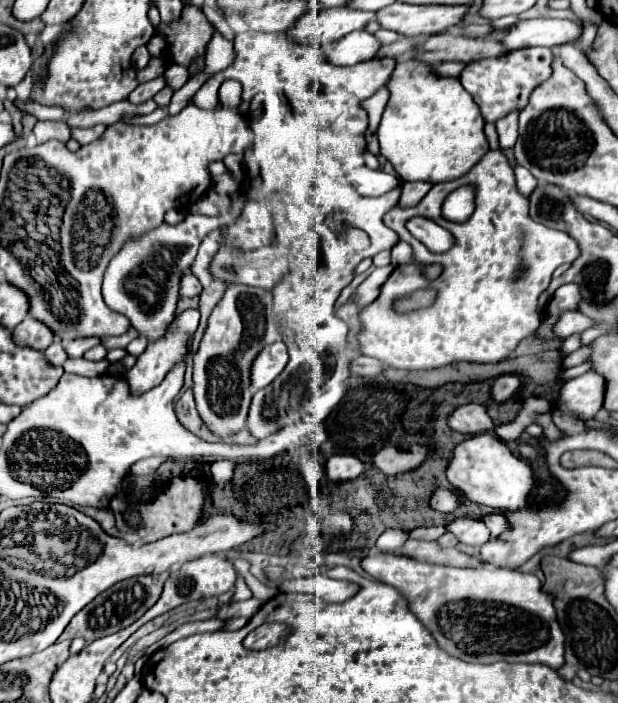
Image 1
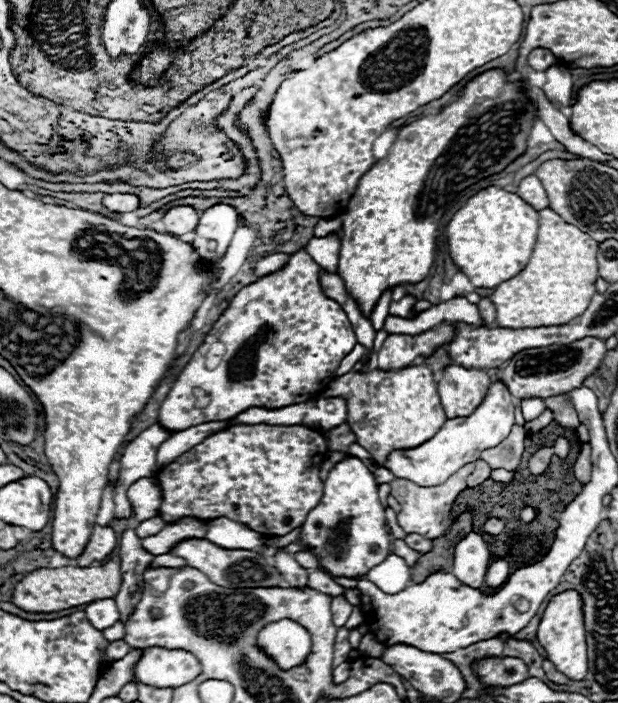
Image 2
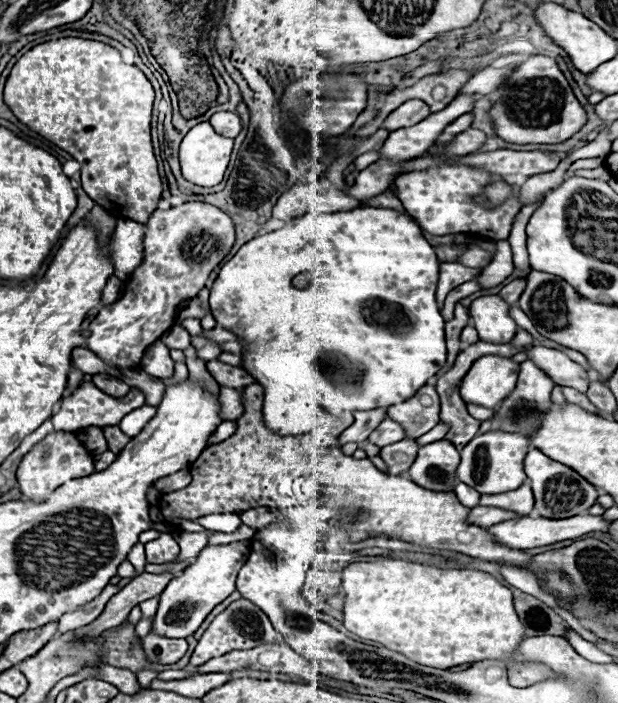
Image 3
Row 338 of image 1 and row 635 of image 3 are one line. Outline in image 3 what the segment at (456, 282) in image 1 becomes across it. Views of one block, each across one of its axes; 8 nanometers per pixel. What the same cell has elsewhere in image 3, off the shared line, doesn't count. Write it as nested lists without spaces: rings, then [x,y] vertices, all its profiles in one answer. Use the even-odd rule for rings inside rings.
[[[390,558],[354,562],[342,570],[342,590],[346,592],[342,622],[350,632],[380,642],[384,648],[400,652],[422,666],[452,668],[480,660],[506,658],[524,640],[524,626],[514,612],[512,592],[486,572],[444,570]]]

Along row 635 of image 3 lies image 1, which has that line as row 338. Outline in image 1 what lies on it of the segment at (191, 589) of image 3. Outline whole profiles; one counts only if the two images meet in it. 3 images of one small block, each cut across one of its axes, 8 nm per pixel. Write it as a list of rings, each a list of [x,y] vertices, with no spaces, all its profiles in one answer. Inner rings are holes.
[[[188,308],[176,316],[176,322],[172,322],[172,326],[168,326],[168,334],[164,334],[164,338],[158,338],[156,342],[148,344],[148,348],[138,356],[138,362],[134,364],[134,368],[130,368],[126,372],[126,380],[132,386],[132,392],[140,394],[140,392],[150,390],[152,386],[158,386],[166,378],[168,370],[172,370],[172,366],[176,366],[176,362],[182,362],[186,358],[188,340],[190,340],[190,336],[194,336],[198,322],[200,322],[200,310]]]

